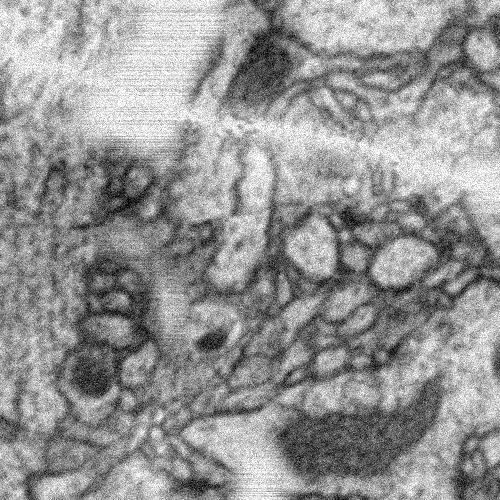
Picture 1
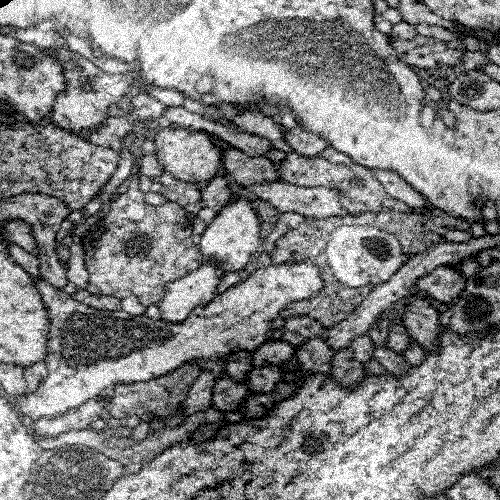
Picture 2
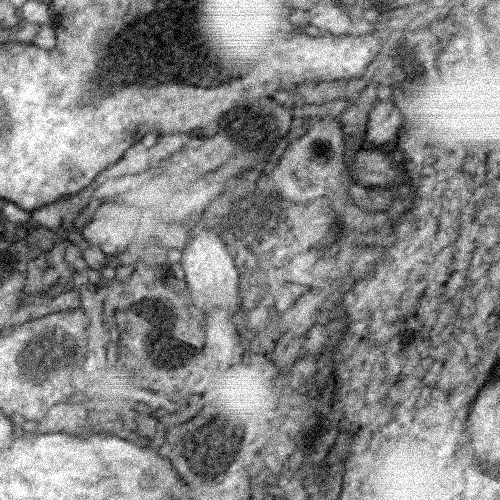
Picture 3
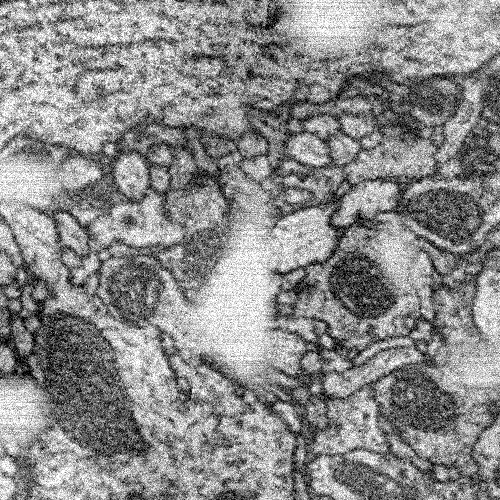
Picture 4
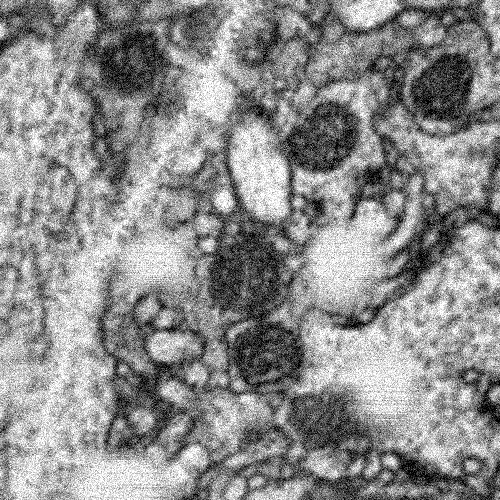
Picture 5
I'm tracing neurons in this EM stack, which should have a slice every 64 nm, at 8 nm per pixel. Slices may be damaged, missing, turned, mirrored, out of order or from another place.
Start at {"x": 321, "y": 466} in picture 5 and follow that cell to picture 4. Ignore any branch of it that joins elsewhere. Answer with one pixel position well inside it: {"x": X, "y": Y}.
{"x": 22, "y": 340}

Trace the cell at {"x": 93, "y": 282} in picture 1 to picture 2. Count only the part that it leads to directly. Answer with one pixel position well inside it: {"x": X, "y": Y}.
{"x": 394, "y": 362}

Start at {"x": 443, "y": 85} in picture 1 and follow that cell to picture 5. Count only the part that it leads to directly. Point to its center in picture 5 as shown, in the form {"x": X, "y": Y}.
{"x": 445, "y": 86}

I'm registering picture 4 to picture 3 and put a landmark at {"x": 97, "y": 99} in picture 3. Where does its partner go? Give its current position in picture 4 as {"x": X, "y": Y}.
{"x": 161, "y": 447}

